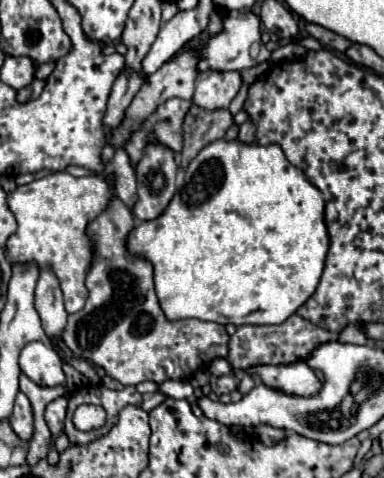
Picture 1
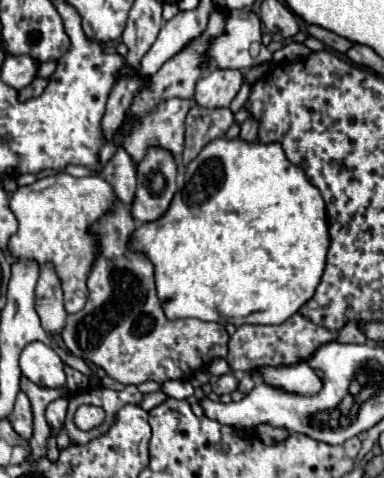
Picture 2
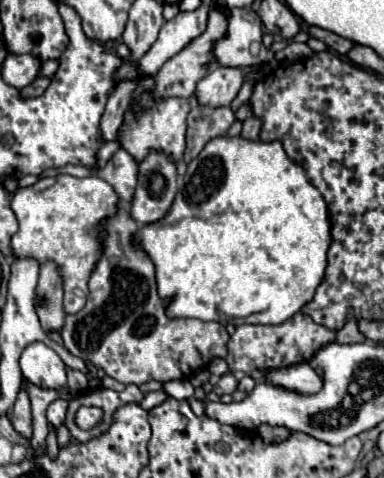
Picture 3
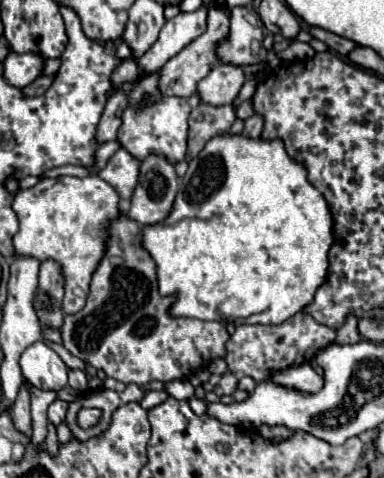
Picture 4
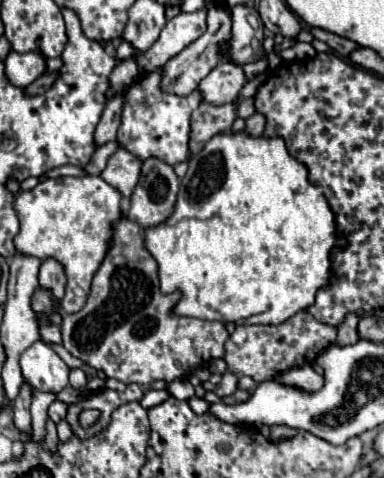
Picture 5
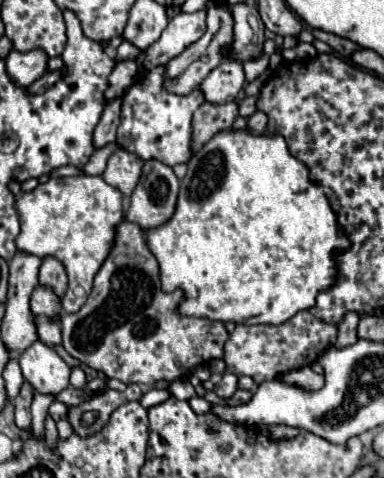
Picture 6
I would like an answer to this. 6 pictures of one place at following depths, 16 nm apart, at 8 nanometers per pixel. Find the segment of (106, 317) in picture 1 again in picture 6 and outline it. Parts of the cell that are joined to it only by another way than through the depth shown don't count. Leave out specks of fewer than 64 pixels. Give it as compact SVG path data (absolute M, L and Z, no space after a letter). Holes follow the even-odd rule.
M122 222L116 230L114 250L102 264L100 272L94 278L94 288L86 300L86 304L74 314L60 314L62 340L64 348L70 356L80 360L82 364L104 372L108 378L118 378L124 384L156 384L160 380L172 382L184 378L190 370L200 364L208 364L214 358L222 358L224 342L228 332L222 322L208 318L184 316L178 312L178 306L184 300L184 290L164 292L160 284L160 266L154 254L146 246L146 236L140 226L132 222Z

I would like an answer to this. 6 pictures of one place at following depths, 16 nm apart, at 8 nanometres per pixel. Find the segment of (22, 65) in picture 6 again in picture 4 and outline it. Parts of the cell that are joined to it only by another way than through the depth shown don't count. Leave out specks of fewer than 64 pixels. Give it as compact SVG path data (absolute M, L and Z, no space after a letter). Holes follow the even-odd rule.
M10 52L4 60L4 78L8 80L8 84L16 88L26 88L28 84L32 84L42 74L42 70L44 58L32 56L32 52L28 54Z

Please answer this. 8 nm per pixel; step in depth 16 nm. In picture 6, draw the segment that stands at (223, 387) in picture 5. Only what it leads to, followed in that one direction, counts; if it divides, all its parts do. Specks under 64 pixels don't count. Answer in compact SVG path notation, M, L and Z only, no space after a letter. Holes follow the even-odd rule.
M224 374L222 376L222 382L214 388L214 392L220 396L220 398L230 398L234 392L236 392L236 382L238 382L238 378L234 376L234 374Z

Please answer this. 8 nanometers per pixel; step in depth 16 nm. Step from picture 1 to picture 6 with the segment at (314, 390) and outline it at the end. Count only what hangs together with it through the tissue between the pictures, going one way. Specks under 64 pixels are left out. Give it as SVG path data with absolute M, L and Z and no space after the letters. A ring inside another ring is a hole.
M308 366L300 368L300 370L292 370L292 372L284 374L284 376L280 376L280 380L296 384L296 386L302 386L306 390L318 390L318 388L324 386L324 376L312 372Z

